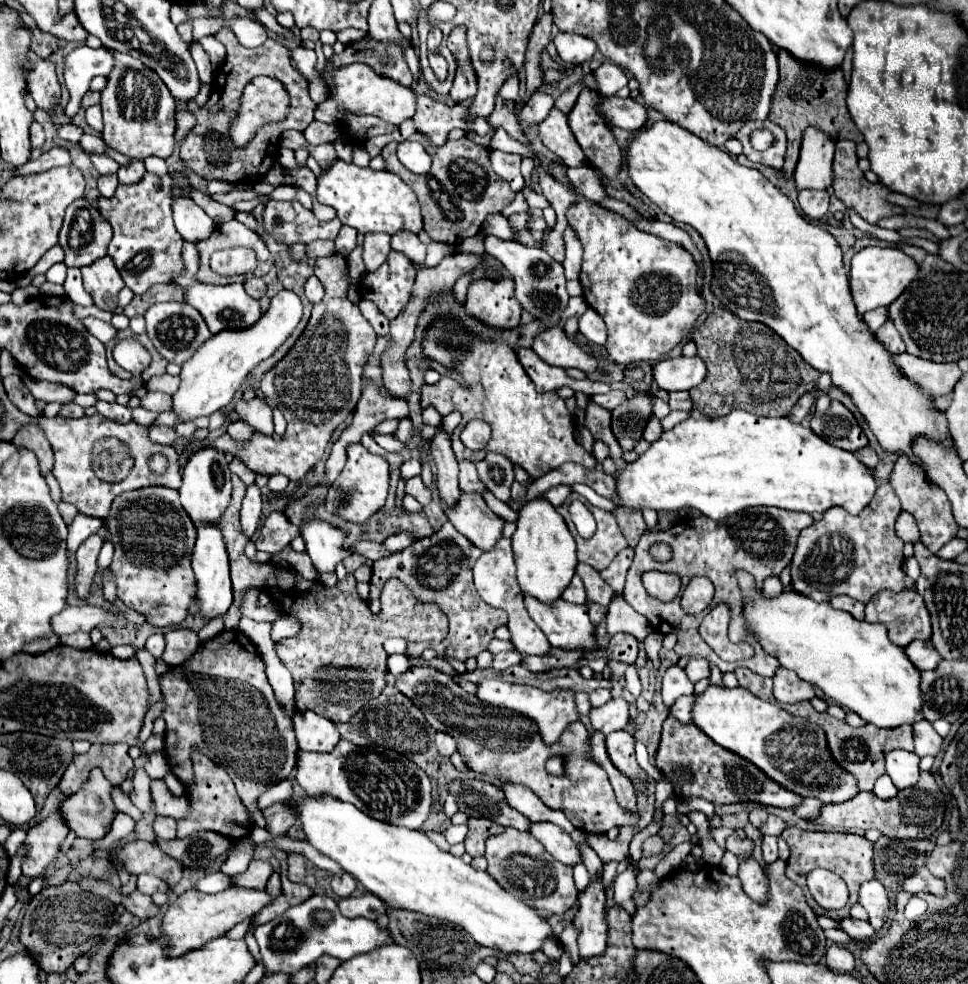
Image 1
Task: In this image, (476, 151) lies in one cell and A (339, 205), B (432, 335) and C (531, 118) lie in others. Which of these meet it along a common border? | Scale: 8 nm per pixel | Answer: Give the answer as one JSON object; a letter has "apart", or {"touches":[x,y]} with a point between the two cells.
{"A":{"touches":[412,192]},"B":"apart","C":"apart"}

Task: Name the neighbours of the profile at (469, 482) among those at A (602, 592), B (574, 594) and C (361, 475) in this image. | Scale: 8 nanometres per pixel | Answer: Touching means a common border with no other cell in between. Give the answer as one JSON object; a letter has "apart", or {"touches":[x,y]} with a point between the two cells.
{"A":"apart","B":"apart","C":"apart"}

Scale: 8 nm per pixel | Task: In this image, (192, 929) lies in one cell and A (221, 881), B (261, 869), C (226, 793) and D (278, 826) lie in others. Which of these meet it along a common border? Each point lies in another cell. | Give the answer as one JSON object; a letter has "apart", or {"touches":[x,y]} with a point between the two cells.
{"A":{"touches":[212,892]},"B":{"touches":[249,887]},"C":"apart","D":"apart"}

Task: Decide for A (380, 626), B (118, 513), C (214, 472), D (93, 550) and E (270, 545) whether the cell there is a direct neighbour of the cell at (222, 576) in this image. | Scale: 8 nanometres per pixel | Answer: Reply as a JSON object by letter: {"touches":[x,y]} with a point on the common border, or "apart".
{"A":{"touches":[228,561]},"B":{"touches":[191,564]},"C":{"touches":[207,522]},"D":"apart","E":"apart"}

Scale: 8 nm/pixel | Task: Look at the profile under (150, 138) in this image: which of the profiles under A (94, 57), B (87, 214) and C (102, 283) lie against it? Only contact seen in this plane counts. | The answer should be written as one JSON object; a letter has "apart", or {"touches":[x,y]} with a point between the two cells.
{"A":{"touches":[114,63]},"B":"apart","C":"apart"}

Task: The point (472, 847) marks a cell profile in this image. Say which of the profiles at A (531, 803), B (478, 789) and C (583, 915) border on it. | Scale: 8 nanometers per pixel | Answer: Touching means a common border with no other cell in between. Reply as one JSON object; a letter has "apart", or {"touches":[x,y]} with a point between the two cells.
{"A":"apart","B":{"touches":[488,819]},"C":"apart"}

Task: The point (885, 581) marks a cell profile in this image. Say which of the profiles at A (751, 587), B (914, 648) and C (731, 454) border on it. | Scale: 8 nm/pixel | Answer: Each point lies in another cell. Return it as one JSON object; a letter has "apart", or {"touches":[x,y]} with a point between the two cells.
{"A":{"touches":[808,596]},"B":"apart","C":{"touches":[850,511]}}

